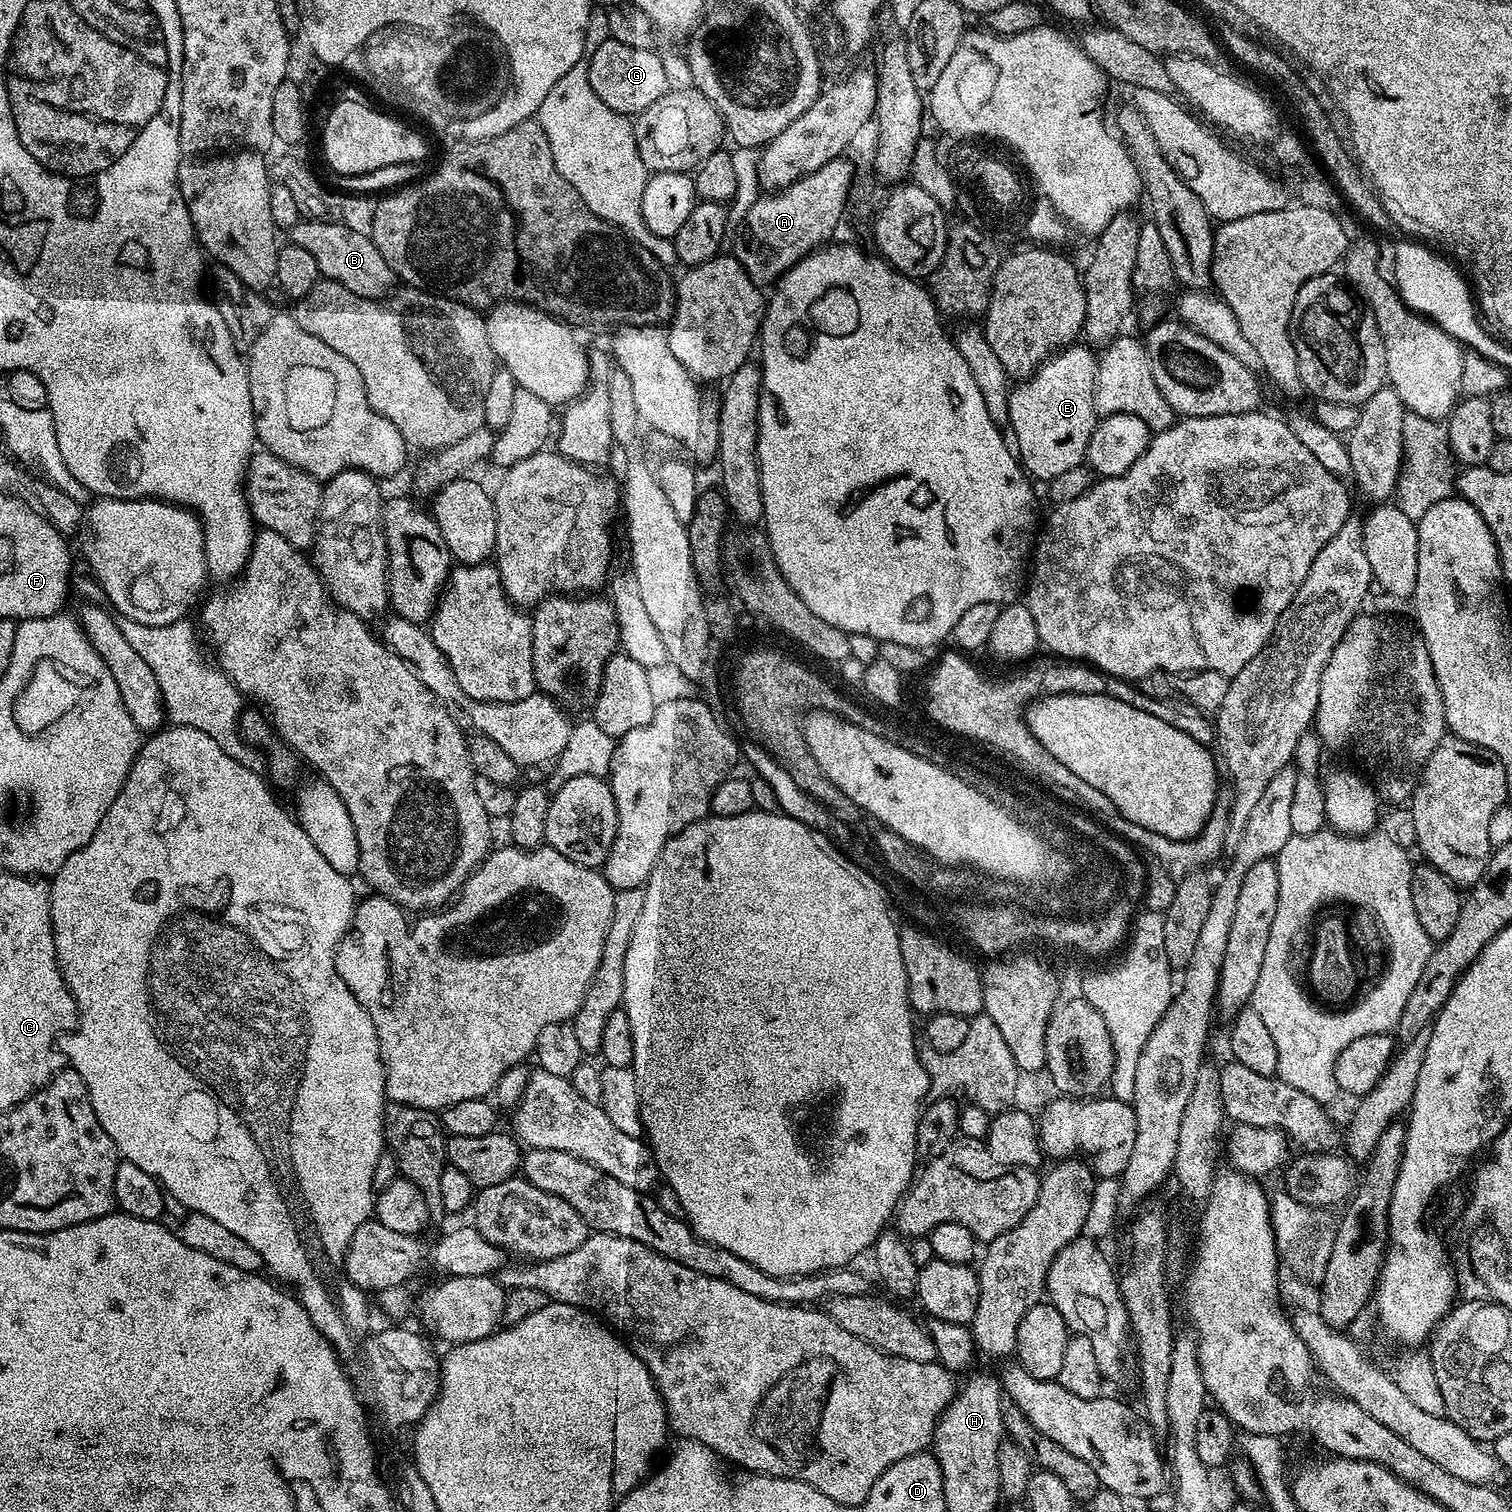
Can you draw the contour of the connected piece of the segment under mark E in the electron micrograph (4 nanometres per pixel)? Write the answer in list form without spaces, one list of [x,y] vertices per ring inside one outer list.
[[[1076,342],[1049,356],[1031,378],[1017,383],[1020,385],[1009,391],[1011,439],[1024,471],[1037,481],[1047,482],[1085,463],[1090,434],[1094,434],[1098,419],[1094,410],[1097,363],[1097,353],[1091,347]]]

